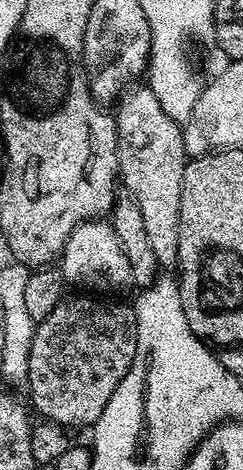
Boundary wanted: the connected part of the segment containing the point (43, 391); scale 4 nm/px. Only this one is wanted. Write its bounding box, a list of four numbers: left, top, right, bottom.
[26,295,137,429]

